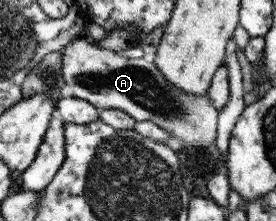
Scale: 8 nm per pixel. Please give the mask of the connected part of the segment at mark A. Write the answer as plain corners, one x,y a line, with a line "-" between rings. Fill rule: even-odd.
84,35
66,44
60,63
59,73
72,90
72,98
82,99
98,110
119,109
135,121
152,121
186,146
206,147
215,141
217,109
207,97
188,95
174,87
154,63
102,50

